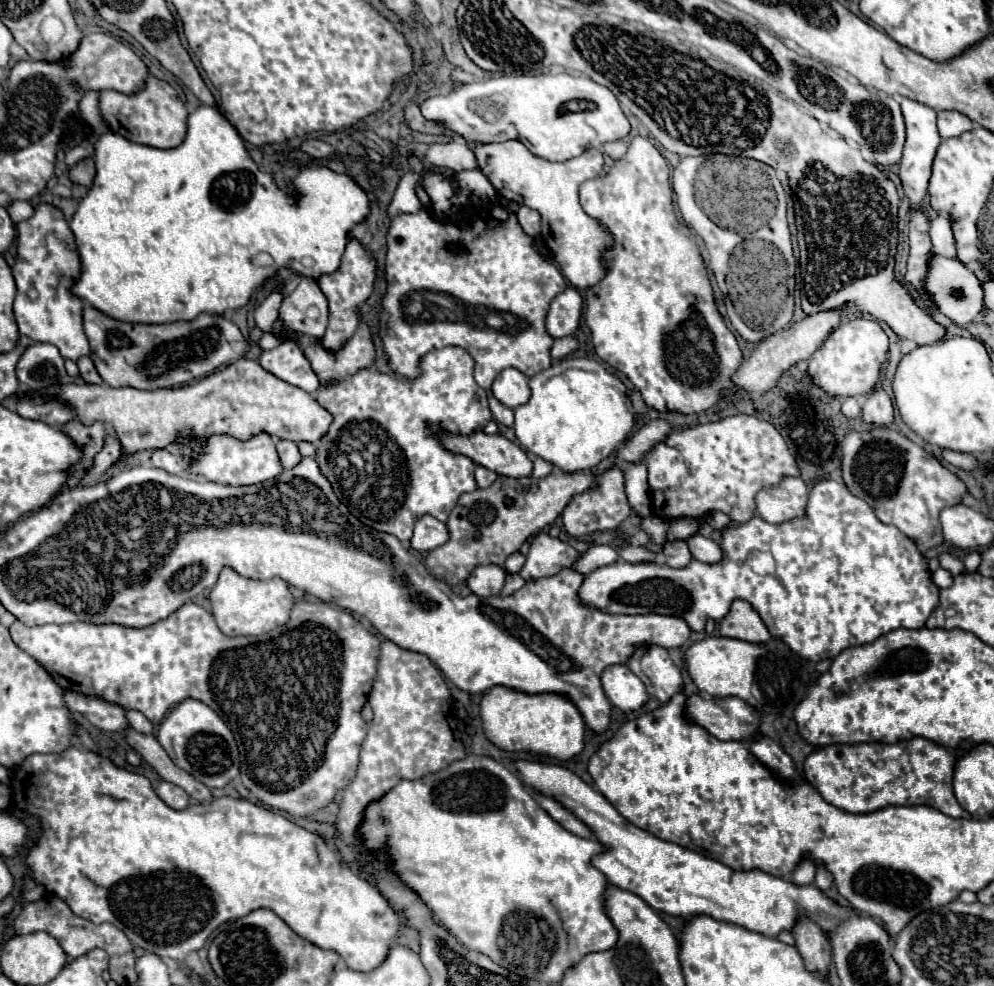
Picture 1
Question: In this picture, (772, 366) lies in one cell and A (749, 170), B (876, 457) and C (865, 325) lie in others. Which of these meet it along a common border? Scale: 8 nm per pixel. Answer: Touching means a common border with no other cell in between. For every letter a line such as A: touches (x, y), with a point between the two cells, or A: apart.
A: touches (774, 333)
B: apart
C: touches (825, 339)

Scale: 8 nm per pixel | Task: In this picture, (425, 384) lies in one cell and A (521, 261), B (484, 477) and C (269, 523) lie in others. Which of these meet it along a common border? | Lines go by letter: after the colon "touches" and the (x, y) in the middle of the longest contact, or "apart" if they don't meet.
A: touches (440, 349)
B: touches (474, 476)
C: touches (349, 509)

